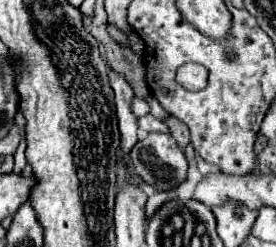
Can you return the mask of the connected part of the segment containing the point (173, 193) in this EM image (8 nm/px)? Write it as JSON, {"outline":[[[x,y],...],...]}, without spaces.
{"outline":[[[142,183],[141,187],[142,190],[147,194],[145,213],[146,223],[148,224],[149,219],[163,205],[163,203],[177,198],[177,187],[169,191],[154,189],[154,187],[150,187],[145,183]]]}

